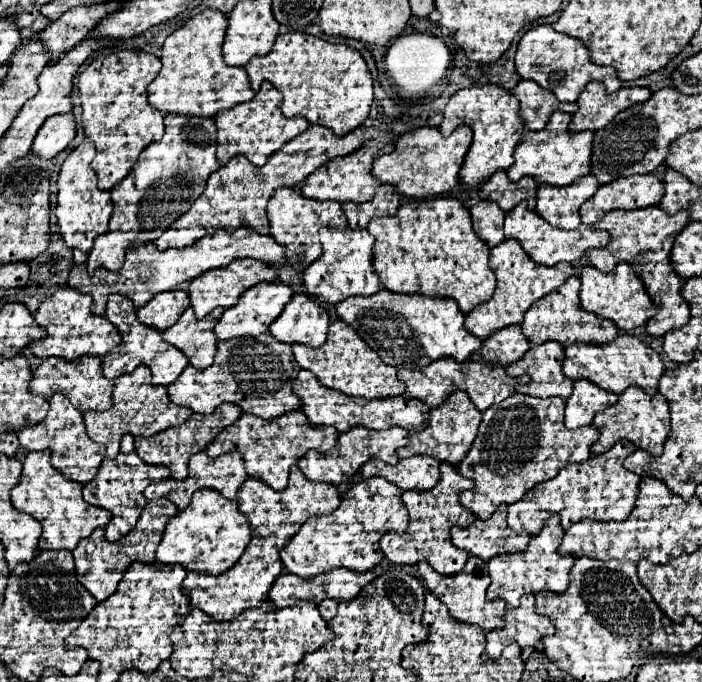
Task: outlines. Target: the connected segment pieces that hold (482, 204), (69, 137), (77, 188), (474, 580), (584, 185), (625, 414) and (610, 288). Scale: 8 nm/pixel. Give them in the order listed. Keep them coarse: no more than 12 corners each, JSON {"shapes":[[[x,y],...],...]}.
{"shapes":[[[491,201],[471,207],[473,229],[489,245],[503,241],[505,213]],[[73,115],[41,125],[31,153],[53,159],[75,137]],[[83,139],[57,177],[57,221],[71,249],[107,233],[111,193]],[[471,555],[455,575],[419,561],[419,577],[449,613],[485,633],[507,603],[487,601],[487,561]],[[595,175],[567,187],[541,183],[537,213],[559,229],[581,223],[579,207],[599,189]],[[631,385],[595,415],[605,453],[619,439],[657,457],[669,435],[669,403]],[[631,263],[585,265],[583,309],[631,331],[657,315]]]}

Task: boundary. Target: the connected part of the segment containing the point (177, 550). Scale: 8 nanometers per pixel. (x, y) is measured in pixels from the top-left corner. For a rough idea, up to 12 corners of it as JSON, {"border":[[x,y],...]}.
{"border":[[199,489],[157,561],[223,573],[249,545],[237,501]]}

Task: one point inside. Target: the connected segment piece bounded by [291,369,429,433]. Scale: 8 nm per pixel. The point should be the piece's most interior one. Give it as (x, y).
(323, 406)

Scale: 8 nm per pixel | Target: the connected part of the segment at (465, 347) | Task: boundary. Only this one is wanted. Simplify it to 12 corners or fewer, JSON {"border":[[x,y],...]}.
{"border":[[381,289],[335,305],[383,363],[467,361],[479,339],[447,297]]}

